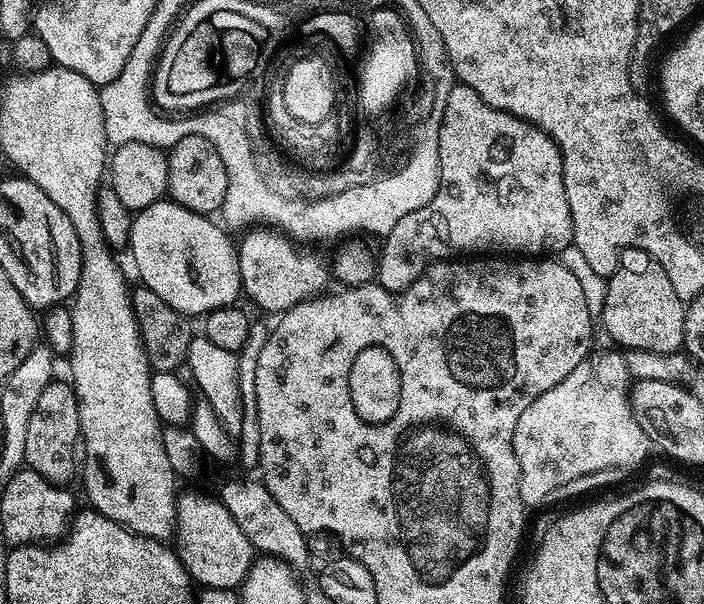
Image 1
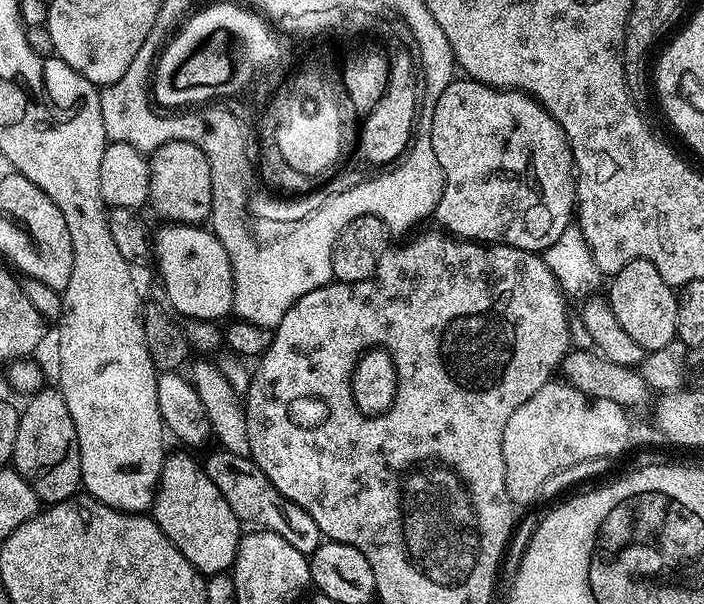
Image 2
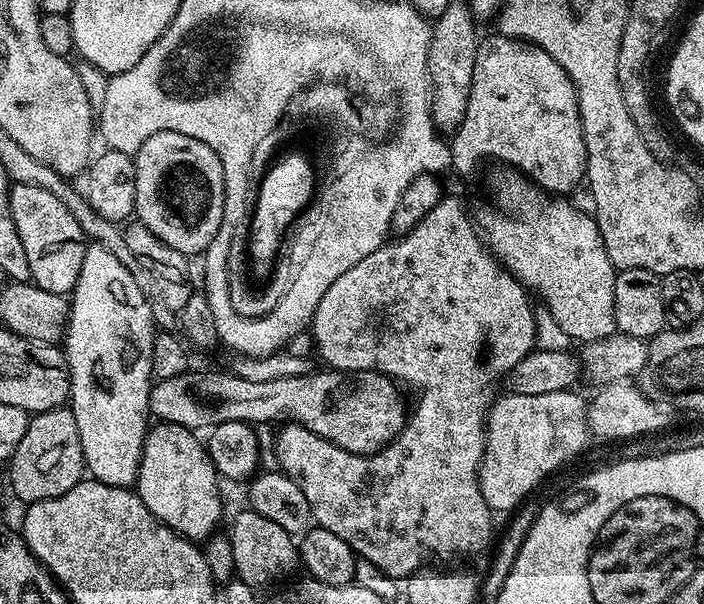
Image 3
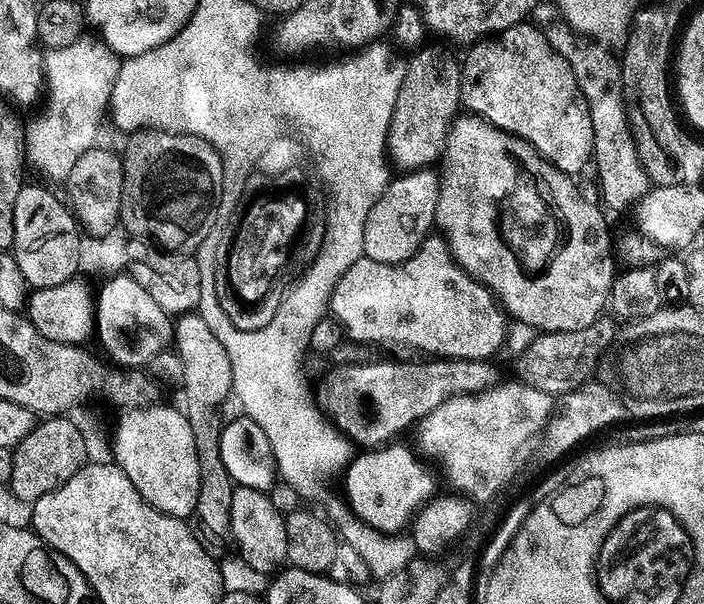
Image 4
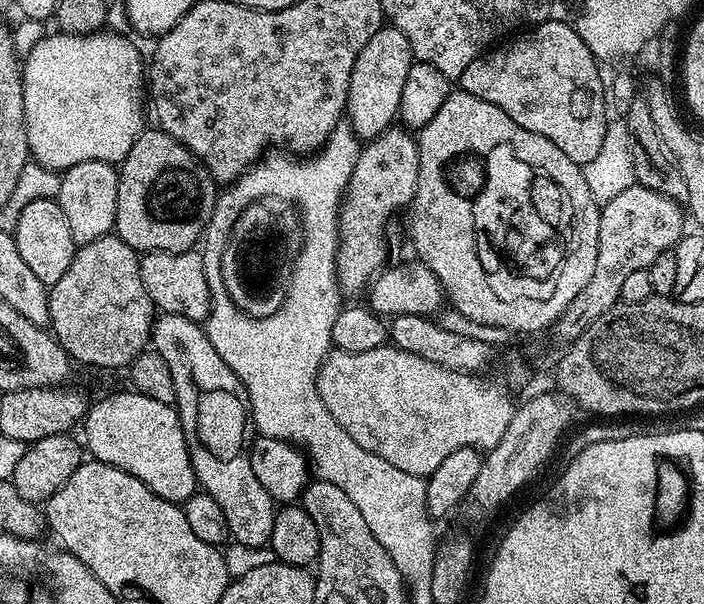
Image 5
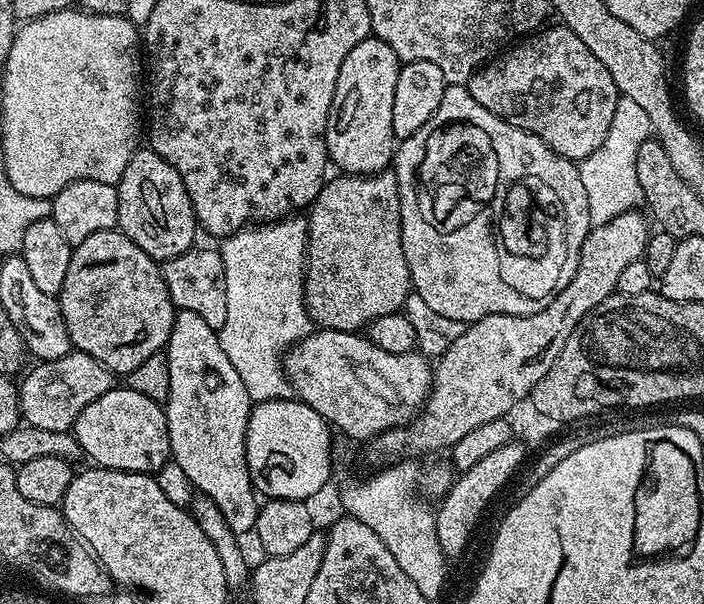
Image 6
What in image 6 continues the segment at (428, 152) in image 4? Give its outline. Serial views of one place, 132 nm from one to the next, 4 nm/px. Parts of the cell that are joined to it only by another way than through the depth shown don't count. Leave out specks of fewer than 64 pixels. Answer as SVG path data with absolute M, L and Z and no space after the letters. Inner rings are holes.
M395 171L376 172L373 176L336 174L322 186L306 219L308 263L304 265L304 305L313 325L359 333L381 316L403 309L413 287L406 254L402 254L402 214Z

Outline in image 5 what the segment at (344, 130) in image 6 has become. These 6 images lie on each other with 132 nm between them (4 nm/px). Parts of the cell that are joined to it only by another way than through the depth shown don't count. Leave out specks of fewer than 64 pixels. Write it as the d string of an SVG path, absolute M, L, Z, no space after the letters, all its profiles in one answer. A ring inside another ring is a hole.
M380 27L374 38L370 38L366 46L362 46L362 54L358 54L358 62L354 62L354 70L350 74L346 109L347 123L361 141L373 140L376 136L381 136L387 128L393 127L400 114L406 76L413 63L410 42L406 42L406 34L402 34L402 30L397 28Z

